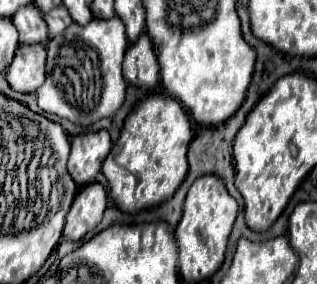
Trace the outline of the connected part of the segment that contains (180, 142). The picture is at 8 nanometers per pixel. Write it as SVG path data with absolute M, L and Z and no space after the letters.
M148 94L124 120L120 138L104 160L102 172L110 184L110 196L122 212L140 212L162 204L182 184L188 172L186 150L192 140L190 118L182 104L164 94Z

